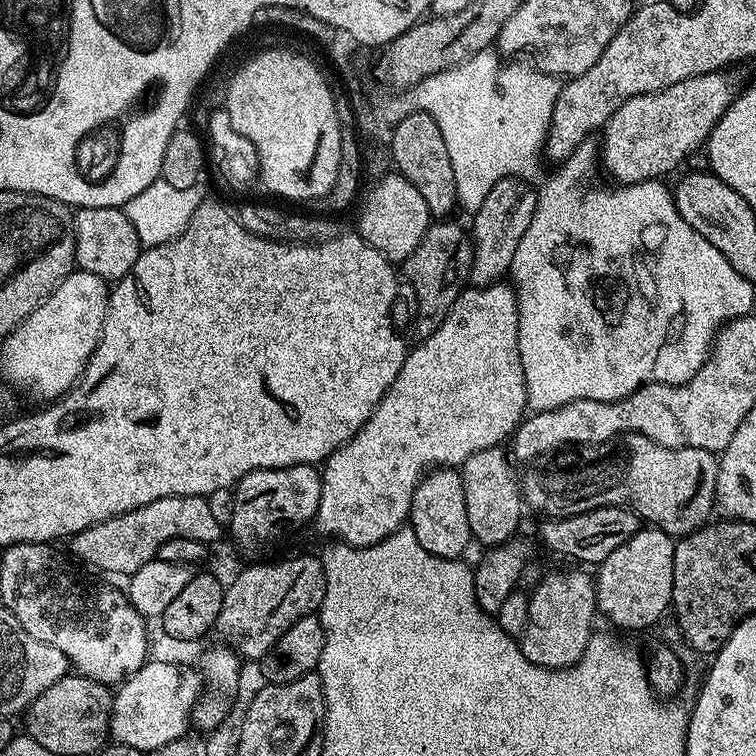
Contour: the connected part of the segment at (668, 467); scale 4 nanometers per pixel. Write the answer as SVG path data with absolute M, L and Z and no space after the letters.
M625 432L604 444L557 450L525 468L520 480L522 499L544 518L586 514L599 508L628 508L651 527L679 538L709 523L716 508L717 453L667 448L637 432Z

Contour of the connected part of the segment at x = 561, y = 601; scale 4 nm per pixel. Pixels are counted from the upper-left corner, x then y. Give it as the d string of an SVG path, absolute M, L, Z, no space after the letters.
M552 572L533 590L528 600L528 621L524 624L524 633L518 636L522 654L539 668L569 668L584 657L586 646L594 634L592 623L595 620L598 620L595 579L584 572Z

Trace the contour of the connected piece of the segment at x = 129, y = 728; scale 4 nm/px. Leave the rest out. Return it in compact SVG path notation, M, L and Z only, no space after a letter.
M149 659L136 673L123 681L115 689L112 697L112 713L108 735L117 744L134 746L134 750L142 750L151 754L158 746L166 746L166 742L174 742L185 735L190 728L192 708L199 702L202 691L200 673L195 667L183 668L180 664L167 664L164 660Z

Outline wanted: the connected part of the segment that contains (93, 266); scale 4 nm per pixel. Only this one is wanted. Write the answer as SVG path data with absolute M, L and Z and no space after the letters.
M77 208L74 222L74 250L76 251L76 268L82 272L98 274L106 282L120 280L138 262L142 245L134 222L124 213L123 208Z

